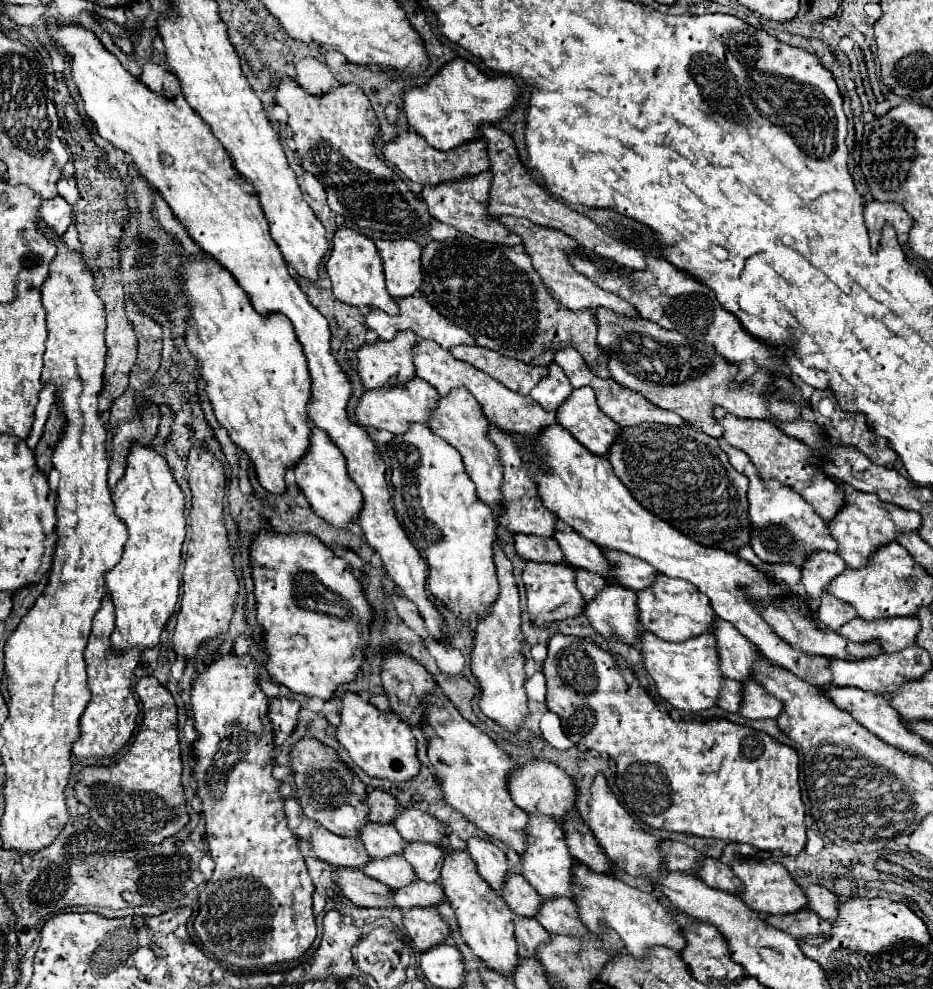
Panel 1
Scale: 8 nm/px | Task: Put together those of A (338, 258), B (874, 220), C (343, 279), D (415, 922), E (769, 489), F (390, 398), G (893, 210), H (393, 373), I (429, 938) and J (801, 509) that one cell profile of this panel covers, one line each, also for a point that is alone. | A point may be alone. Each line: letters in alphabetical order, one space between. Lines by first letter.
A C
B G
D I
E J
F
H

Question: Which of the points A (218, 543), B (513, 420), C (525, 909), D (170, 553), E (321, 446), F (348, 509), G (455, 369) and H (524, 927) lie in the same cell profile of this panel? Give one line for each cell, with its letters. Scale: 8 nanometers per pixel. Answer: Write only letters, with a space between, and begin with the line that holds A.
A
B G
C
D
E F
H

